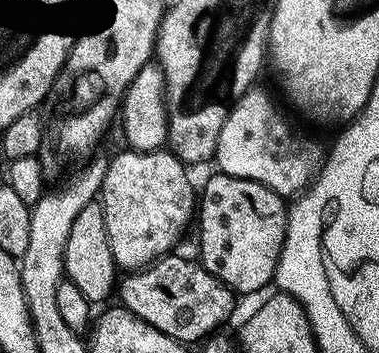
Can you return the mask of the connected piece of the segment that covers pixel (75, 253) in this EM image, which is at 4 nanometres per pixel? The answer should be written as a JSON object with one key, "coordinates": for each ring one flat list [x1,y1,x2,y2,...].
{"coordinates":[[104,196,93,197,85,206,80,206,77,222,73,228,73,238,70,241,69,267,72,280,78,281,87,291,87,295,91,295,91,299,97,301,98,306,105,307,120,295,123,281,125,282,125,274,121,270,119,255,115,252,115,239,113,228,110,225,108,202]]}

